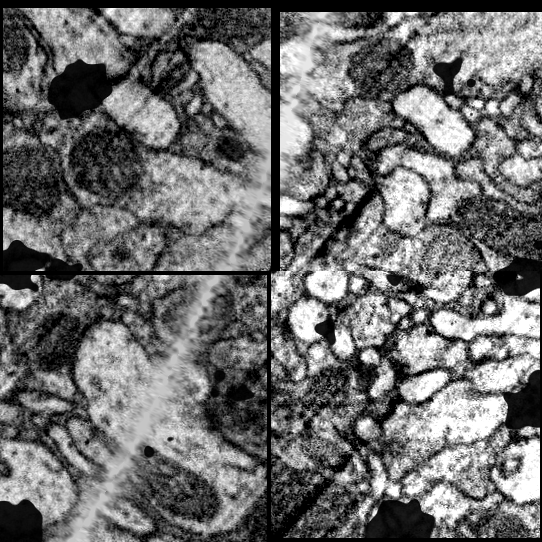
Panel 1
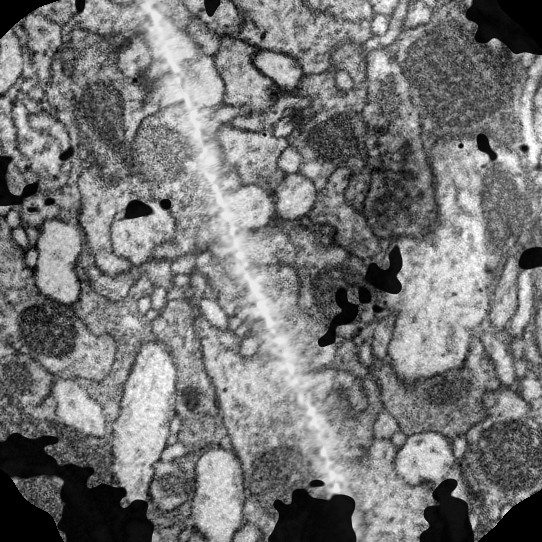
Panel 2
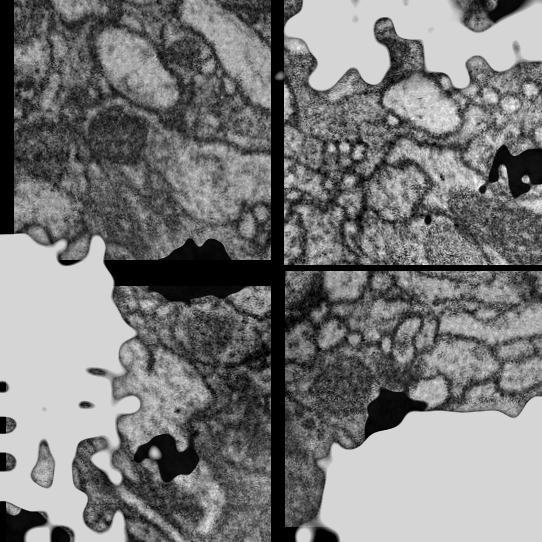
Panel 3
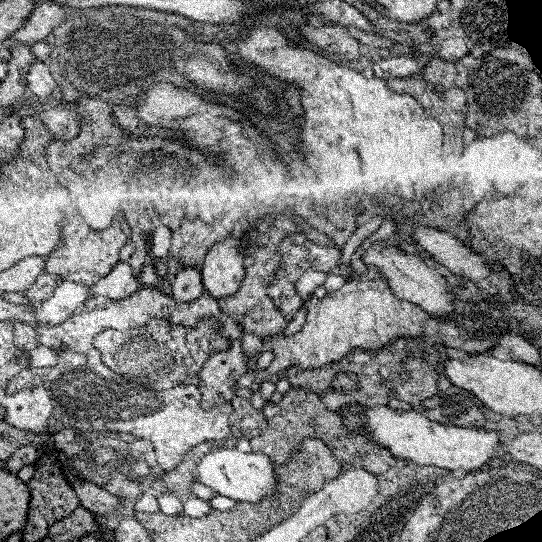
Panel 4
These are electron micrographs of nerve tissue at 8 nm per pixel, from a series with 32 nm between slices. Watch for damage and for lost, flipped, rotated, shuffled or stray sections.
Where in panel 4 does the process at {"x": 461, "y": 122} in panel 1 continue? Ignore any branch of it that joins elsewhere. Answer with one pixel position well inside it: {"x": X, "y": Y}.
{"x": 248, "y": 477}

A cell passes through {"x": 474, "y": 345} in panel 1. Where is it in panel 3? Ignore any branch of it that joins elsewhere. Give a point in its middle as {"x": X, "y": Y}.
{"x": 515, "y": 351}

